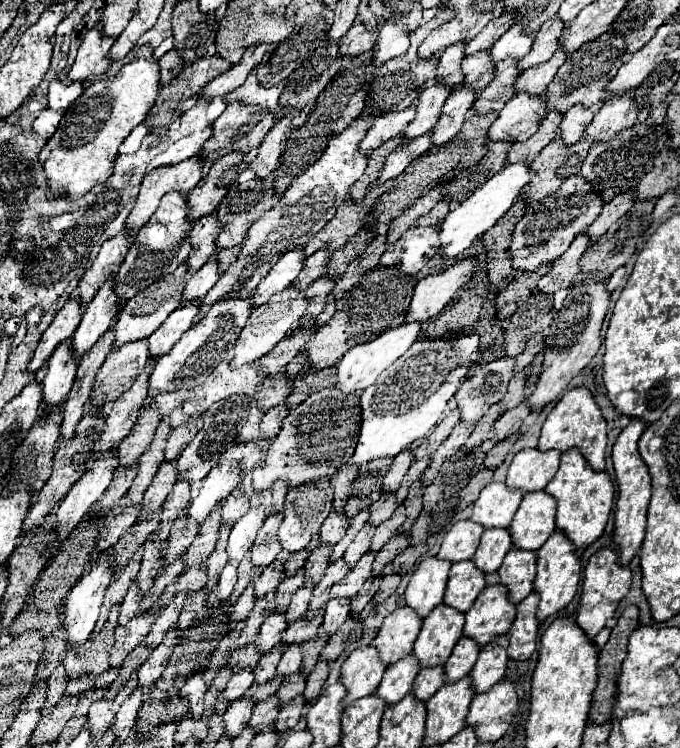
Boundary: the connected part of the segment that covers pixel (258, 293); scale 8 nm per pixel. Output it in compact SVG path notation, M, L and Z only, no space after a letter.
M296 247L292 253L284 253L280 257L280 261L274 265L274 271L268 271L268 275L254 289L254 293L250 297L250 303L254 305L254 309L258 305L266 303L272 295L276 295L282 289L286 289L298 277L302 265L304 265L302 247Z

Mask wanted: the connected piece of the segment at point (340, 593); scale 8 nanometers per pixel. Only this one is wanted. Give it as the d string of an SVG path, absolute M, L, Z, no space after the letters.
M366 553L362 555L362 559L350 569L350 573L336 585L332 585L330 593L332 597L346 597L346 599L352 599L364 585L364 581L370 577L370 569L372 569L372 561L374 561L374 555L372 553Z

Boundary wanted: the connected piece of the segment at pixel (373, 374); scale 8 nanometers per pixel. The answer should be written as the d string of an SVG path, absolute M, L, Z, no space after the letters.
M408 323L408 325L400 325L396 329L390 329L386 333L382 333L380 337L376 337L374 341L366 343L366 347L356 345L350 351L346 351L342 355L342 359L336 363L336 371L338 371L338 381L336 387L342 393L358 393L364 391L368 385L372 385L376 381L376 377L390 367L402 353L406 353L406 349L410 349L410 345L418 339L422 325L420 323Z

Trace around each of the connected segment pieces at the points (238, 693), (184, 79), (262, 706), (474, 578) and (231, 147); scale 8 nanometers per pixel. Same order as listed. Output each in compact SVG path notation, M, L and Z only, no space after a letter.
M242 669L238 673L234 673L234 677L230 679L228 687L224 689L224 697L232 703L236 699L240 699L244 695L244 691L254 683L254 677L252 677L252 669Z
M202 57L194 61L192 65L184 67L182 73L166 87L160 89L154 107L148 111L144 125L150 129L152 135L164 135L180 115L182 115L182 103L186 103L192 97L198 97L202 89L220 73L228 71L232 65L228 61L222 61L220 57Z
M268 697L266 701L258 703L252 711L252 717L250 717L250 723L248 727L252 727L254 731L262 731L262 729L268 729L268 725L274 725L276 717L278 717L278 699L276 697Z
M472 559L458 561L450 569L444 603L466 613L474 605L476 597L480 595L480 591L484 587L486 587L484 573L480 569L476 569L474 561Z
M232 101L228 103L226 111L214 121L212 125L212 137L208 141L204 141L202 149L200 149L200 159L204 161L206 169L212 167L212 163L218 159L218 157L224 157L228 153L234 153L234 151L240 151L240 153L250 153L254 149L260 147L264 135L270 131L270 127L274 125L274 117L268 109L262 109L262 107L252 107L252 105L244 105L244 103L238 103L238 101Z

